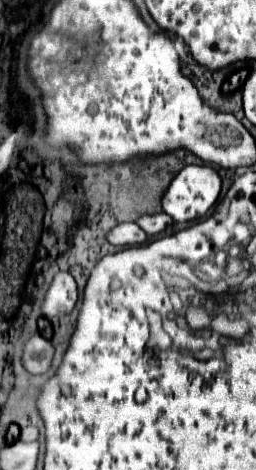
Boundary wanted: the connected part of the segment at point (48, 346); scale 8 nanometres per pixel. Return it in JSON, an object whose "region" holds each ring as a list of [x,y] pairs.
{"region":[[[33,336],[23,350],[23,364],[31,374],[45,374],[51,368],[55,348],[49,340]]]}

